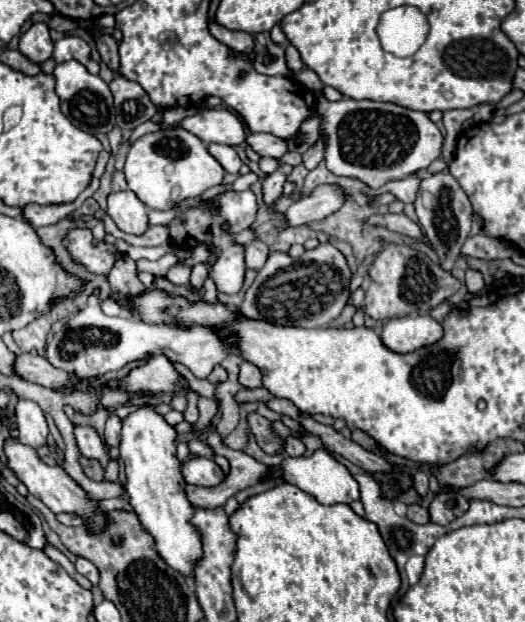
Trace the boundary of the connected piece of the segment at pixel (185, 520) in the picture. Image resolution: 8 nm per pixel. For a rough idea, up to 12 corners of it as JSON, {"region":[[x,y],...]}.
{"region":[[151,407],[123,421],[125,491],[159,557],[203,557],[175,429]]}

